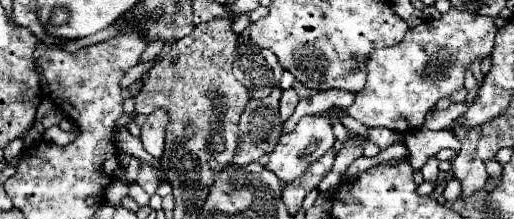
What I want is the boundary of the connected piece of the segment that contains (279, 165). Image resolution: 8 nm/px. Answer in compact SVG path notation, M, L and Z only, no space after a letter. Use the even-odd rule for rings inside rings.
M334 110L326 112L326 114L320 114L320 116L304 116L304 118L300 118L300 122L296 124L296 128L292 132L280 136L280 140L278 140L276 148L272 150L272 154L268 156L264 168L274 172L284 186L288 182L292 182L294 178L298 178L308 168L310 162L316 162L336 142L332 126L330 126L330 118L338 118L334 114Z

